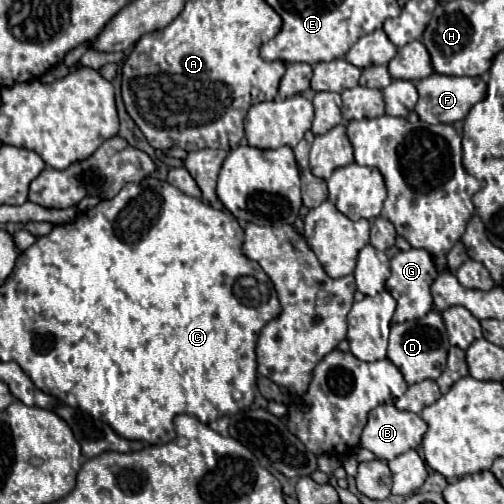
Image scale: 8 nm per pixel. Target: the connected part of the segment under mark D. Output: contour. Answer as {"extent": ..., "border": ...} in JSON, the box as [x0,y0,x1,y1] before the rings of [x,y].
{"extent":[387,311,449,385],"border":[[[431,311],[425,317],[415,319],[415,321],[391,325],[387,357],[397,365],[397,369],[403,373],[403,377],[409,385],[415,385],[425,379],[437,379],[445,369],[447,351],[449,351],[449,339],[447,339],[443,319],[437,311]]]}

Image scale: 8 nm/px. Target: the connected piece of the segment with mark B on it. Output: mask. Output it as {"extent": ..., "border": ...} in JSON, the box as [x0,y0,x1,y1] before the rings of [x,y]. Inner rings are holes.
{"extent":[361,403,427,461],"border":[[[383,403],[371,409],[361,433],[361,447],[369,449],[377,459],[389,461],[407,449],[415,449],[425,431],[427,423],[417,413]]]}

